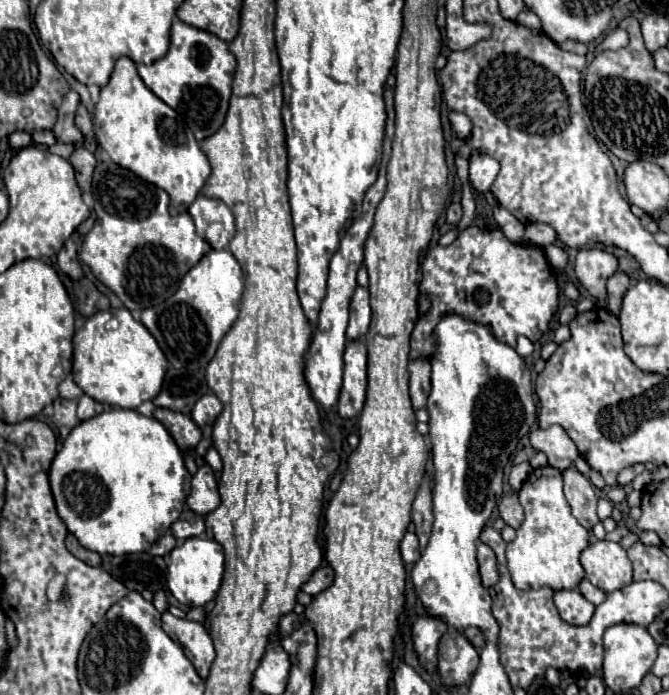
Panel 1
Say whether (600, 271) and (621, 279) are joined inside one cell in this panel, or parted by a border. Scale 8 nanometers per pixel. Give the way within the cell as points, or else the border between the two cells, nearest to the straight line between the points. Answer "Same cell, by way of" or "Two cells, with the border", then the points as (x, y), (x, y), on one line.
Two cells, with the border (604, 310), (605, 306), (607, 305), (606, 287), (608, 279), (612, 275), (614, 275), (614, 273), (617, 273), (619, 271)

